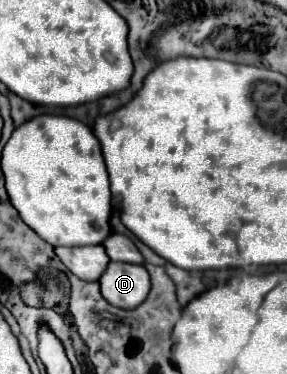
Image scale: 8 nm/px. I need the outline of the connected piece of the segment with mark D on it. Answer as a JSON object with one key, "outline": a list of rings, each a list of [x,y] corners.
{"outline":[[[110,262],[98,282],[102,296],[120,308],[136,308],[150,288],[150,276],[142,264]]]}

